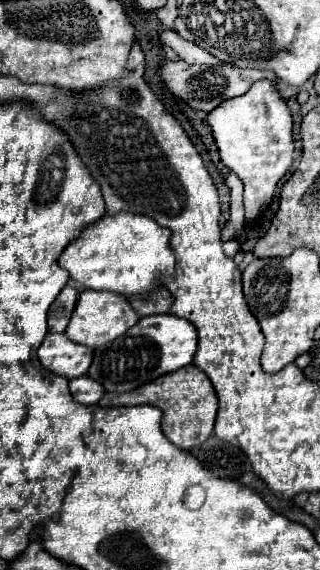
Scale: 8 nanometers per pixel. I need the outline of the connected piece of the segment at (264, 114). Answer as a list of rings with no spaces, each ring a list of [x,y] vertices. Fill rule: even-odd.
[[[260,80],[246,94],[230,98],[208,112],[206,122],[212,128],[222,162],[244,182],[246,218],[254,220],[272,202],[278,182],[292,166],[294,140],[290,108],[270,80]]]

